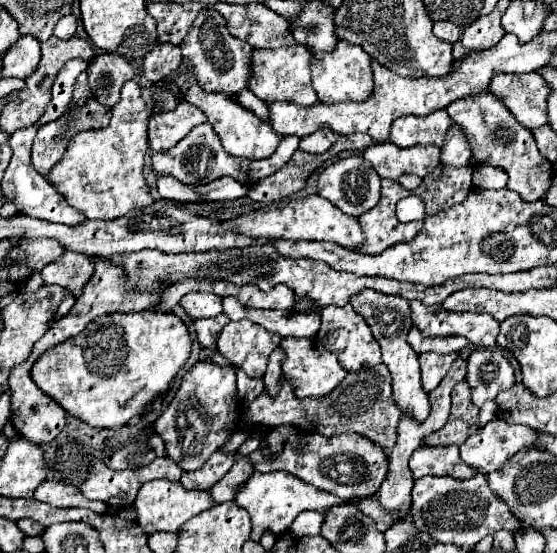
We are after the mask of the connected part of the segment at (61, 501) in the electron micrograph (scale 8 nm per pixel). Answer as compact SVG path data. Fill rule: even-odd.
M44 481L42 485L38 485L34 497L52 507L88 507L96 513L106 513L108 509L106 503L90 501L74 485L66 485L60 481Z

